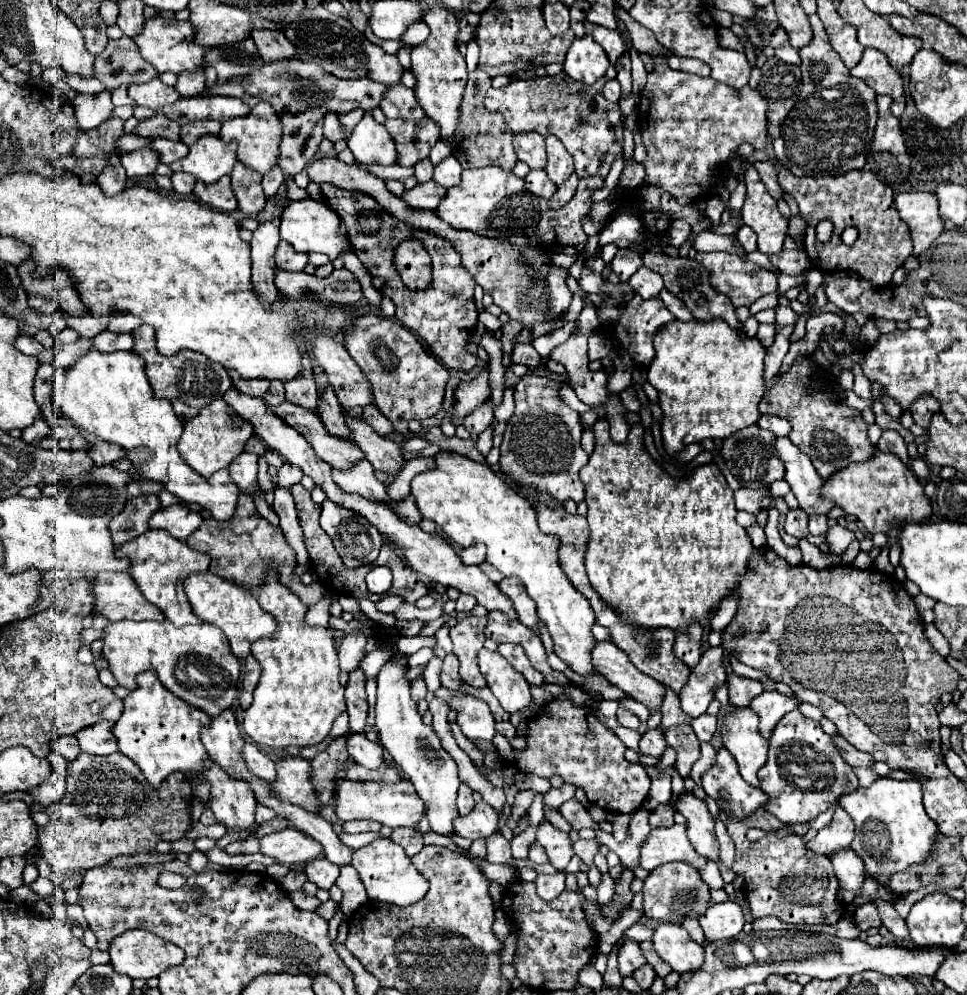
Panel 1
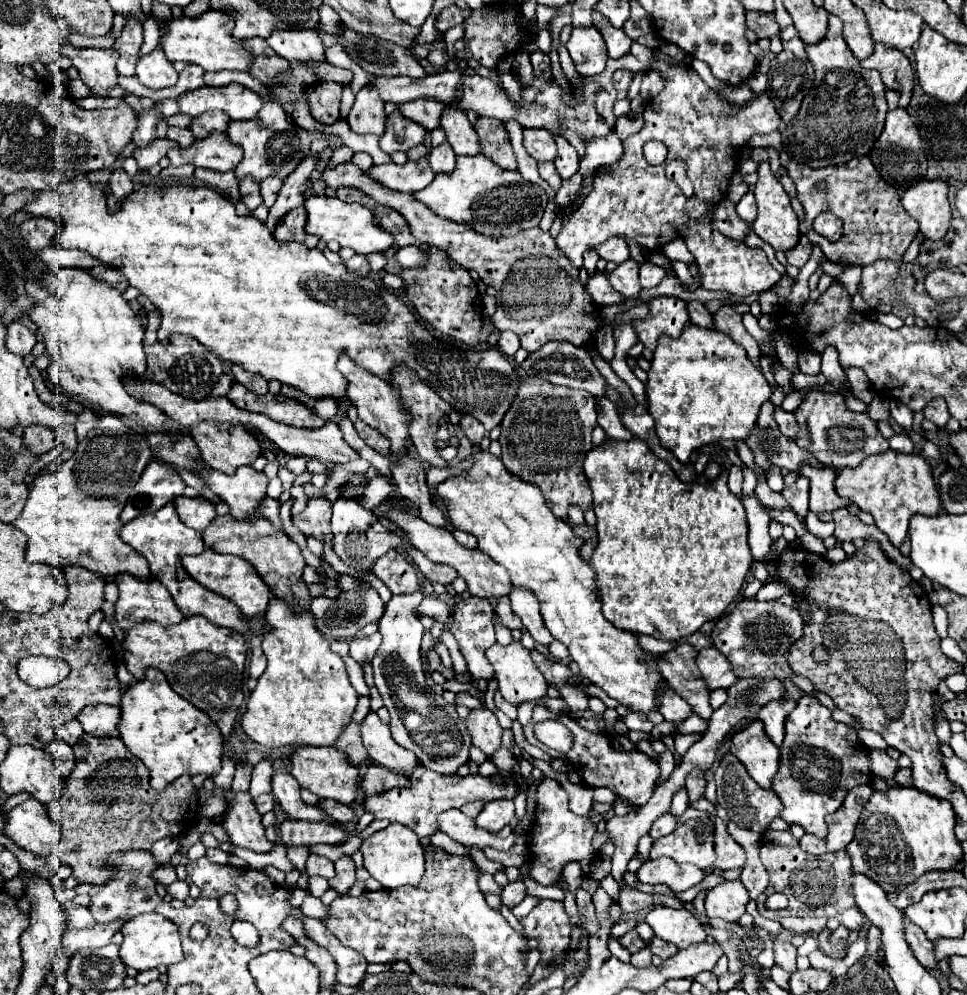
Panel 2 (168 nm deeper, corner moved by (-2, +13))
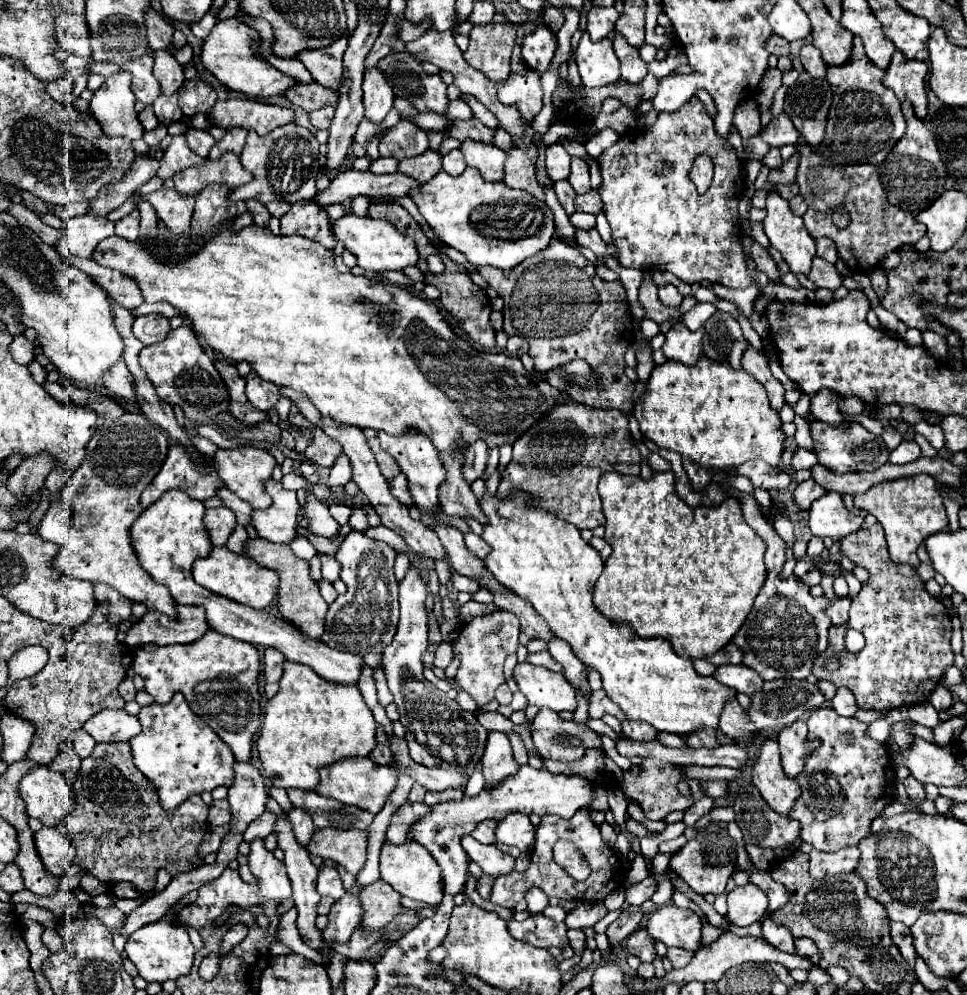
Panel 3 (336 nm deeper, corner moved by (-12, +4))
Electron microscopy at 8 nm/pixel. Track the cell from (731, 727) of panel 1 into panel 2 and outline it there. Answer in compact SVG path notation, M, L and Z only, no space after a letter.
M755 720L731 738L731 754L745 764L749 776L763 788L771 788L779 772L779 748L767 740L763 722Z

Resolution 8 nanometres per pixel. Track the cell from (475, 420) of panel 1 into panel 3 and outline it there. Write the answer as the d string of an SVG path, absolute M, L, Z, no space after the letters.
M483 439L471 443L469 449L465 451L465 467L463 467L465 481L473 483L475 479L479 479L487 467L487 459L489 459L487 443Z

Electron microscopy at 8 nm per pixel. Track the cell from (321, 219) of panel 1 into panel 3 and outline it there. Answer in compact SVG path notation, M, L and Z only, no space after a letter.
M343 215L337 221L331 221L331 231L337 241L345 245L347 251L351 251L357 257L357 263L361 269L371 269L371 271L385 271L385 269L397 269L401 271L407 265L415 265L419 255L409 237L403 233L397 233L393 225L385 219L371 219L371 217L357 217L357 215Z

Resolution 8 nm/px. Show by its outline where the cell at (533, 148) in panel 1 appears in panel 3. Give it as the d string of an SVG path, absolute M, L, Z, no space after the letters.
M553 143L545 151L545 169L551 181L561 181L569 177L571 155L561 147L561 143Z

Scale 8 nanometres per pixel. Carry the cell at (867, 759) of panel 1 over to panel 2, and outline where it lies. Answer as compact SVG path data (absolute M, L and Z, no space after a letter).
M869 750L869 756L871 756L871 772L877 778L885 778L885 780L895 778L895 772L899 770L897 760L889 758L885 750Z

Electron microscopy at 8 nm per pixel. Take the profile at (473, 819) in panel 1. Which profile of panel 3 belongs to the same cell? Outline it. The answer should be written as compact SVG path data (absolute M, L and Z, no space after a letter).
M509 813L509 817L501 819L495 837L499 843L519 847L521 853L529 853L535 845L535 829L529 817L521 817L521 813Z

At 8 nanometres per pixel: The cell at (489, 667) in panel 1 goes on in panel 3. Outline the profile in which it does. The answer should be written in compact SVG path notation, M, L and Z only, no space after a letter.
M527 661L517 663L513 669L513 679L519 691L527 697L529 705L549 707L557 713L575 711L575 691L561 673L553 673L545 667L531 665Z

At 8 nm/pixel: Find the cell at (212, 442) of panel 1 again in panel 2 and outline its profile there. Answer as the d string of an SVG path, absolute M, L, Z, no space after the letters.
M199 422L191 428L191 436L201 450L203 462L229 476L235 468L253 464L261 456L259 442L243 426L231 426L227 422Z

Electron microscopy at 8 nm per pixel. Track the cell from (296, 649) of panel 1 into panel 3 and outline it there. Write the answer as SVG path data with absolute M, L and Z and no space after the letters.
M285 661L279 691L265 705L257 751L275 787L315 789L317 769L345 757L365 757L375 747L375 717L355 685L331 683L311 667Z

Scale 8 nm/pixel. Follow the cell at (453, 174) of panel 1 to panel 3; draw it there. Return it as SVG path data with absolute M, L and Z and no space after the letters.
M453 149L451 153L447 153L447 155L443 157L443 171L447 171L447 173L453 175L453 177L461 175L465 167L467 167L467 165L465 165L459 149Z

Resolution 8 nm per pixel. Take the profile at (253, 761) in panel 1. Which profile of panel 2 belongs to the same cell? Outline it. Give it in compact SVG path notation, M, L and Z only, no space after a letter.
M275 774L273 776L273 796L279 802L281 810L287 814L287 818L293 820L323 820L327 814L317 808L309 806L299 796L299 784L291 774Z

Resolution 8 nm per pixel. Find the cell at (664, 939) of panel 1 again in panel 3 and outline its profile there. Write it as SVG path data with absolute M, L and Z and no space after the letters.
M675 905L659 907L647 921L647 933L653 939L663 941L667 947L681 947L687 951L697 951L701 947L701 929L703 923L693 911Z

